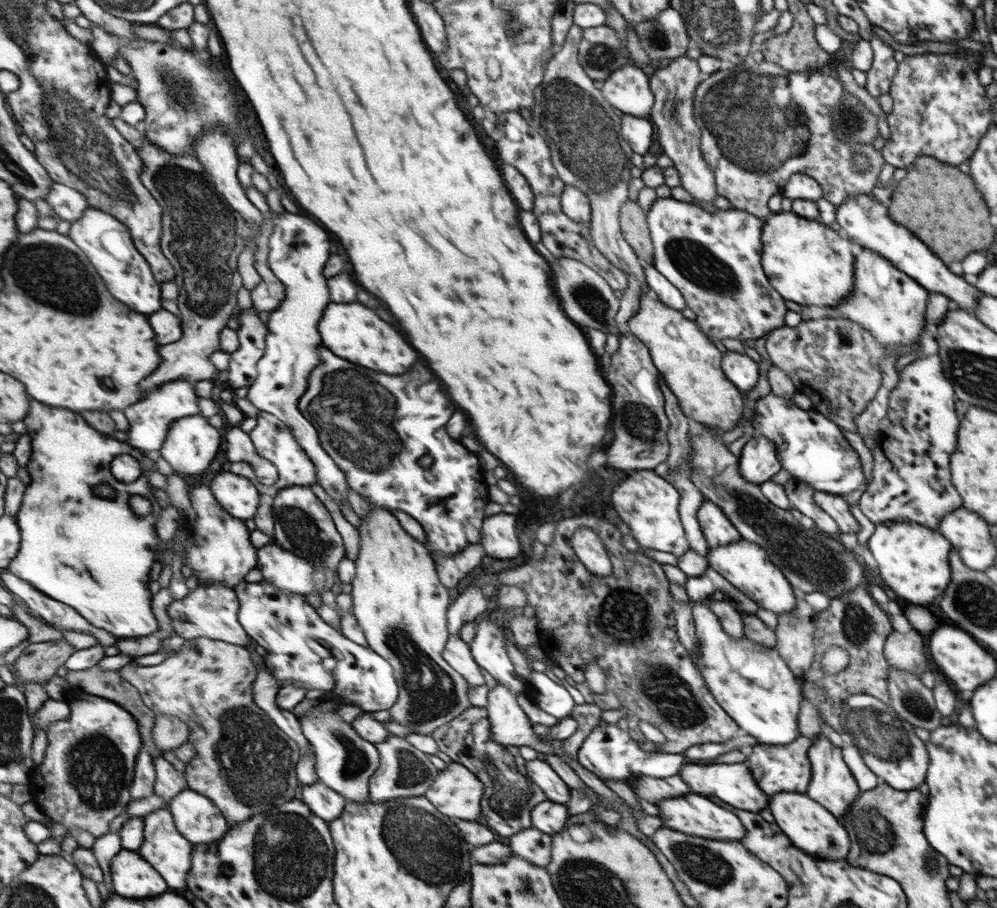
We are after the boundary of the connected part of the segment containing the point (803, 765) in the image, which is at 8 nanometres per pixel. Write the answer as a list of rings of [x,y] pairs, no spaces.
[[[799,736],[793,743],[785,746],[767,746],[759,744],[749,754],[749,768],[753,768],[753,776],[757,776],[757,784],[761,784],[761,790],[771,796],[777,792],[805,792],[805,786],[811,778],[811,768],[807,760],[807,748],[812,746],[812,741],[804,736]]]

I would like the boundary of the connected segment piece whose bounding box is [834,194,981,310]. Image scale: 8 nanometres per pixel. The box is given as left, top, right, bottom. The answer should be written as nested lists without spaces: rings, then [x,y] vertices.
[[[873,195],[850,197],[853,197],[853,199],[847,199],[843,204],[836,206],[835,209],[834,221],[839,224],[841,233],[844,236],[855,240],[861,248],[867,248],[871,252],[876,252],[879,256],[885,257],[885,260],[892,262],[892,265],[896,269],[899,269],[900,272],[909,274],[909,277],[913,278],[917,284],[925,286],[925,289],[928,289],[929,293],[945,294],[951,300],[955,300],[959,308],[973,310],[977,306],[975,302],[977,302],[977,298],[979,298],[981,292],[975,290],[975,296],[973,296],[973,292],[967,290],[967,284],[963,282],[963,278],[957,278],[955,274],[951,274],[941,264],[941,260],[931,250],[927,250],[927,246],[921,240],[917,240],[903,226],[899,226],[899,224],[895,224],[895,222],[889,220],[885,206],[881,206],[873,198]]]

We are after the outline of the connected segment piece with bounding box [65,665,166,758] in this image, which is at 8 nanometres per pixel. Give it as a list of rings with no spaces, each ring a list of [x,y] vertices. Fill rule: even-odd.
[[[101,665],[94,666],[93,668],[88,668],[87,670],[68,670],[65,679],[71,684],[75,689],[83,690],[86,693],[102,696],[106,699],[116,701],[117,704],[124,705],[129,712],[133,713],[136,717],[138,723],[140,724],[141,736],[144,740],[145,749],[151,756],[157,758],[157,756],[165,756],[166,753],[159,749],[159,746],[155,745],[153,741],[153,729],[156,723],[156,712],[153,712],[145,702],[143,702],[143,695],[137,690],[136,686],[133,686],[128,680],[125,680],[121,671],[107,670]]]

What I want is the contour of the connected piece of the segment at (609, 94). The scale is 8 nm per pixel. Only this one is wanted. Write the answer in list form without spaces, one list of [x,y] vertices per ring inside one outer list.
[[[629,56],[630,63],[625,64],[624,67],[613,71],[607,79],[603,79],[603,85],[600,88],[602,97],[622,114],[630,114],[631,116],[638,116],[639,118],[647,117],[651,112],[651,104],[653,104],[653,96],[651,96],[650,86],[647,86],[647,76],[638,68],[633,66]]]

